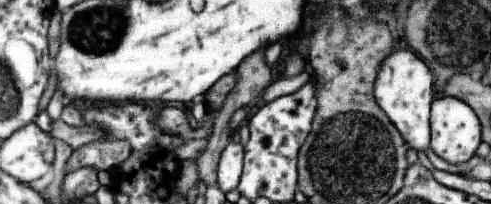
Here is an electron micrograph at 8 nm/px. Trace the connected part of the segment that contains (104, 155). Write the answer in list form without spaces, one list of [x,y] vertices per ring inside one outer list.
[[[94,141],[79,149],[73,149],[65,164],[66,174],[94,166],[101,173],[116,170],[118,165],[126,160],[131,153],[131,144],[126,141]]]

